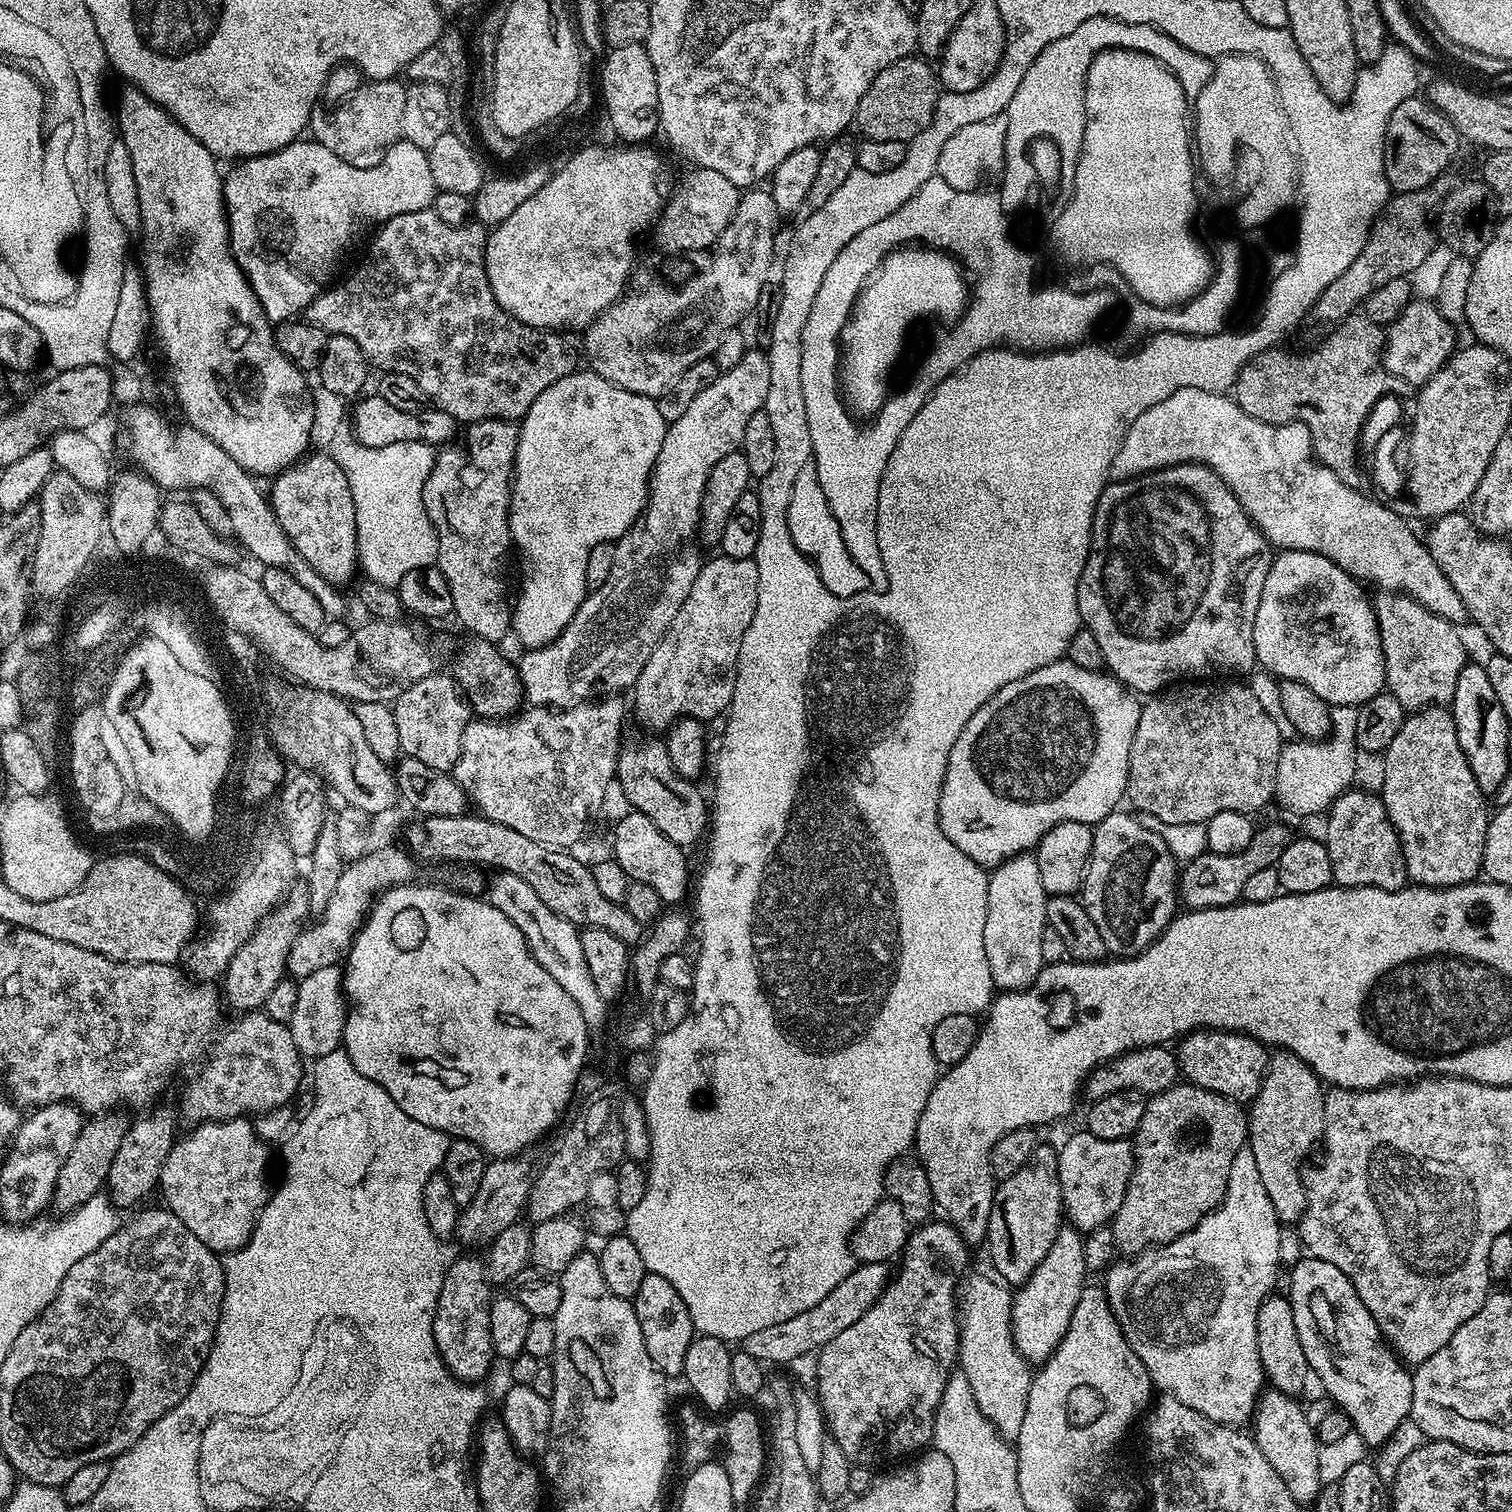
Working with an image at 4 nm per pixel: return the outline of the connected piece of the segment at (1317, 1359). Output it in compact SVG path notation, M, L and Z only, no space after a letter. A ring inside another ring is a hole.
M1305 1255L1292 1268L1289 1288L1286 1295L1292 1301L1294 1310L1294 1327L1298 1329L1298 1339L1302 1342L1302 1350L1306 1350L1306 1362L1309 1369L1320 1379L1322 1387L1328 1391L1339 1411L1345 1412L1352 1420L1355 1435L1361 1436L1370 1447L1387 1445L1388 1440L1398 1430L1403 1420L1409 1419L1412 1411L1412 1372L1402 1363L1399 1356L1392 1351L1380 1328L1374 1322L1370 1310L1358 1298L1358 1290L1330 1262L1322 1262L1317 1256Z

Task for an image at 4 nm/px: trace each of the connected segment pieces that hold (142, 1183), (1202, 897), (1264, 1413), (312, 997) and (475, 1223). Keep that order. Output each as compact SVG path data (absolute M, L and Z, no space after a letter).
M175 1107L155 1108L148 1110L153 1110L153 1112L145 1111L140 1114L145 1114L145 1116L140 1116L137 1120L131 1121L128 1133L122 1138L122 1146L118 1146L118 1154L114 1154L106 1192L112 1203L121 1209L128 1208L131 1204L146 1199L151 1192L157 1191L162 1166L166 1166L166 1158L178 1139L178 1131L176 1132L177 1109Z
M1268 824L1265 828L1257 827L1250 838L1250 846L1238 854L1218 854L1205 850L1201 856L1187 861L1178 872L1178 900L1185 909L1225 908L1228 904L1235 904L1242 897L1242 886L1257 870L1275 868L1278 858L1282 858L1282 850L1286 850L1290 839L1288 828L1284 824Z
M1264 1390L1256 1401L1254 1413L1254 1439L1258 1450L1266 1454L1266 1462L1274 1466L1278 1478L1286 1482L1286 1490L1290 1490L1290 1498L1298 1506L1311 1506L1318 1498L1322 1481L1320 1481L1320 1451L1322 1445L1316 1438L1313 1421L1308 1421L1306 1413L1300 1409L1301 1401L1285 1392Z
M340 964L322 966L322 970L314 970L314 974L303 977L296 988L296 1001L292 1004L292 1017L286 1023L294 1038L294 1046L298 1046L301 1057L315 1058L337 1051L344 1038L344 1026L348 1022L348 1004L344 995L344 973Z
M527 1155L505 1156L485 1163L482 1182L474 1202L463 1205L459 1213L455 1237L468 1246L486 1246L506 1229L519 1221L525 1211L528 1195L532 1189L534 1168Z

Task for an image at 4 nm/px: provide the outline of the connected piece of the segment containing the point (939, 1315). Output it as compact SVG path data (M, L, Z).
M925 1222L909 1235L899 1261L900 1273L895 1273L888 1289L854 1322L821 1348L816 1360L814 1395L824 1412L831 1439L838 1442L842 1454L853 1465L877 1466L883 1460L899 1461L907 1452L916 1454L931 1441L935 1412L948 1376L958 1364L960 1322L958 1319L958 1277L968 1264L969 1245L953 1224Z

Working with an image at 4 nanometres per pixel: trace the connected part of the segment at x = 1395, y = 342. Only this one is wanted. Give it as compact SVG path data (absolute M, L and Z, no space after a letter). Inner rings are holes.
M1414 298L1402 315L1393 320L1386 330L1382 359L1384 369L1398 377L1405 385L1422 386L1455 351L1455 327L1440 312L1435 301Z

